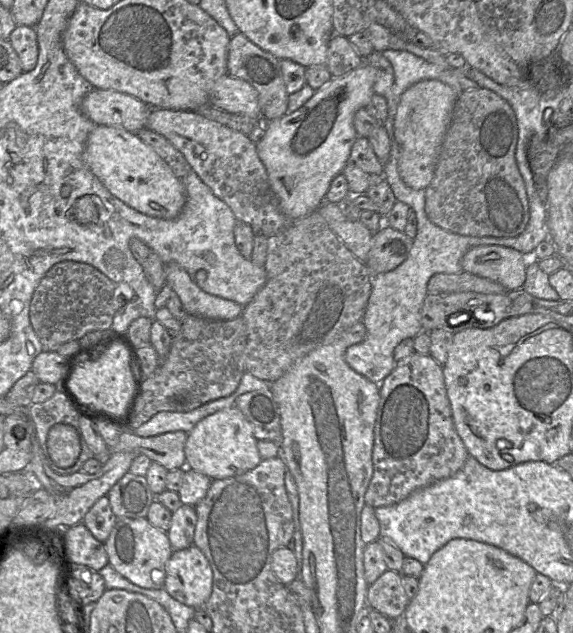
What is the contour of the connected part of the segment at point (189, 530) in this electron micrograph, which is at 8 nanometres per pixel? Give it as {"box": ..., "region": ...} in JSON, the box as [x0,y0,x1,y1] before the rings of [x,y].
{"box":[167,504,196,551],"region":[[[182,504],[181,507],[173,512],[171,526],[167,531],[173,551],[194,545],[196,523],[195,506]]]}

